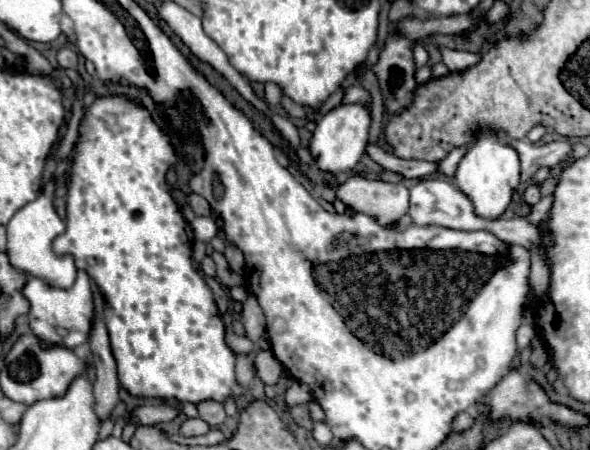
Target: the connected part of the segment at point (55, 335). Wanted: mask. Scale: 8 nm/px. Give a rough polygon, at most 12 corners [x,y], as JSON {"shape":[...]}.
{"shape":[[86,271],[70,289],[22,289],[40,347],[74,349],[94,317]]}

